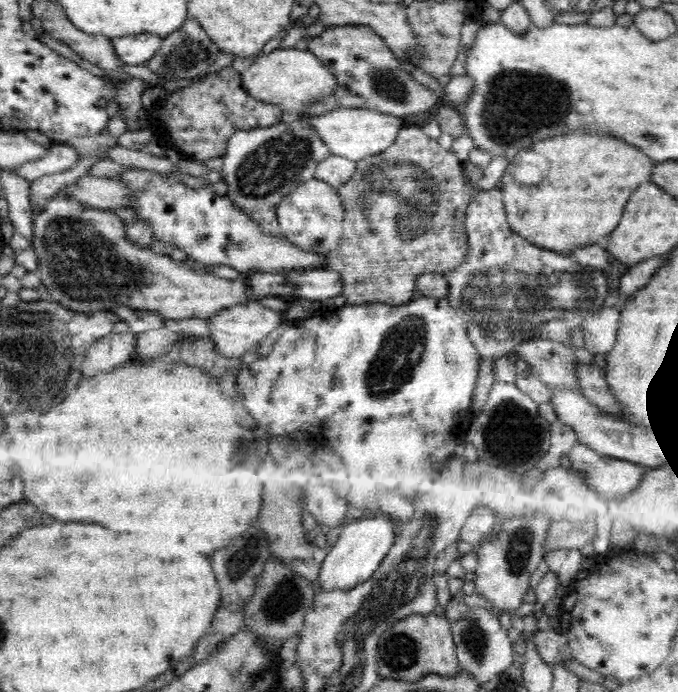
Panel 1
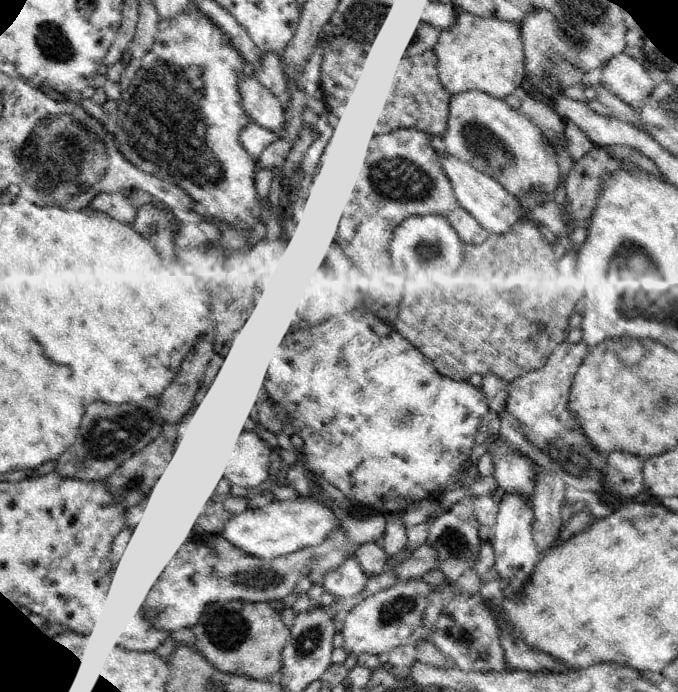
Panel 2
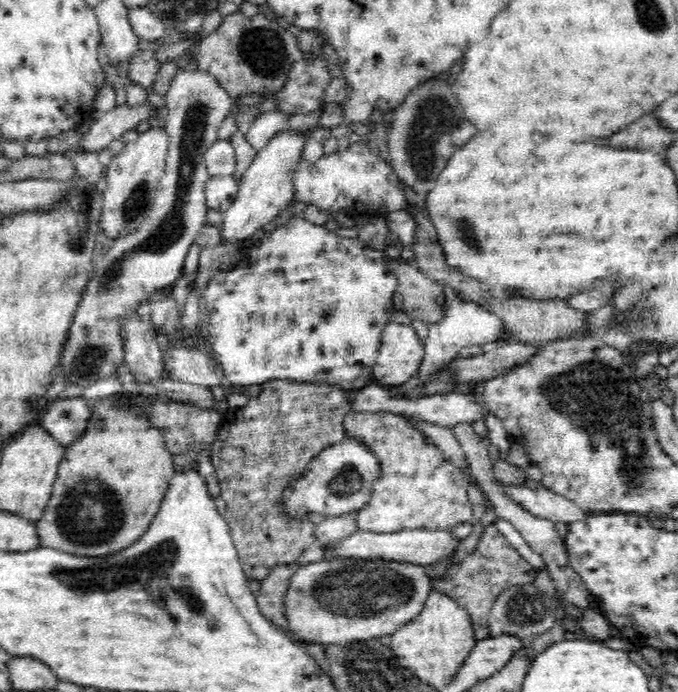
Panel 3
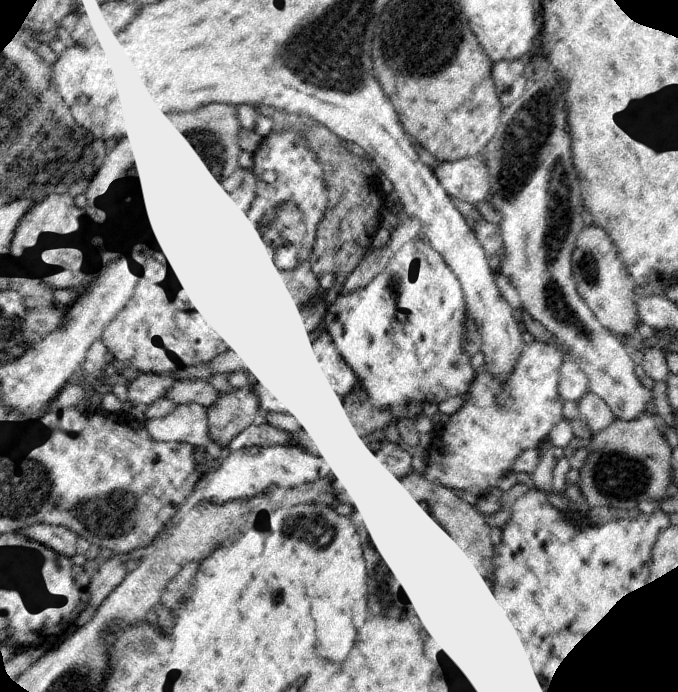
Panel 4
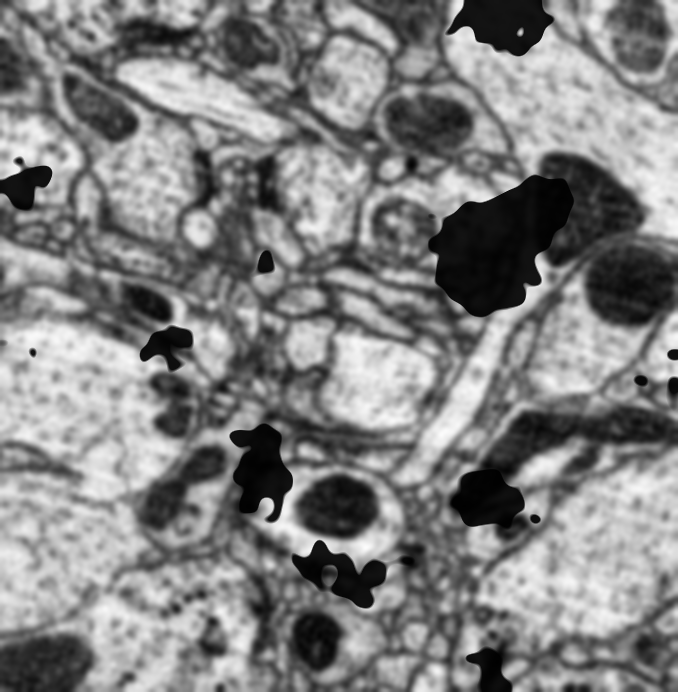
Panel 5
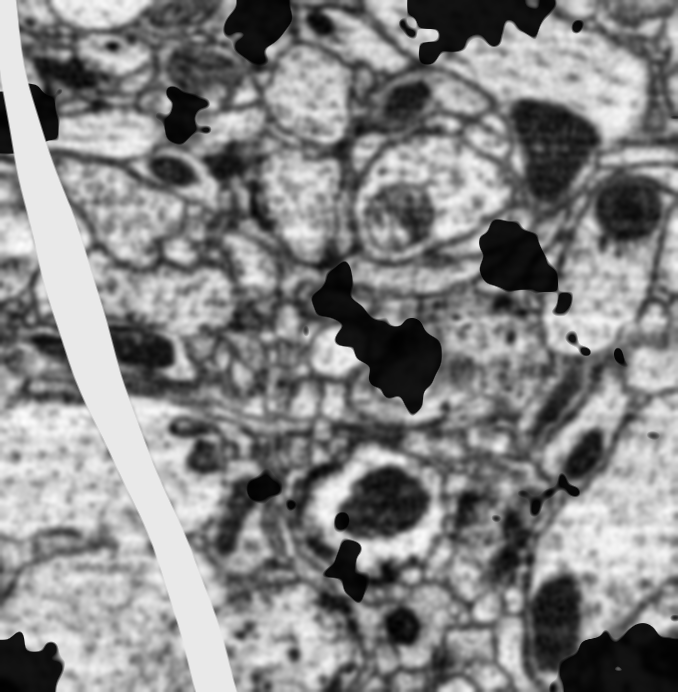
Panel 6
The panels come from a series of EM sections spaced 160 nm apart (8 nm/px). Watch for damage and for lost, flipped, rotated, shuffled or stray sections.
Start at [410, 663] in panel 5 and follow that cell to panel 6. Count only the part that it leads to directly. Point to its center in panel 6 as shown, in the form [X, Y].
[468, 644]

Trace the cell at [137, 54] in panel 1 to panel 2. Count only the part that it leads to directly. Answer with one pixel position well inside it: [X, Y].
[438, 15]

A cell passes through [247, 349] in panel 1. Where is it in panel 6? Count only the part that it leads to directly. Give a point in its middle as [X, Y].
[339, 350]

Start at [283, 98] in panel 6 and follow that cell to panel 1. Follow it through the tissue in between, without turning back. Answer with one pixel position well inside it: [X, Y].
[242, 16]

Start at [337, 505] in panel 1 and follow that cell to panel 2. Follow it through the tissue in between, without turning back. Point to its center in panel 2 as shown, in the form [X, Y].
[246, 459]

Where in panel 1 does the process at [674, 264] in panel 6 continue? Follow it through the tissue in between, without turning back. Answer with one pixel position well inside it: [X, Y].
[654, 224]

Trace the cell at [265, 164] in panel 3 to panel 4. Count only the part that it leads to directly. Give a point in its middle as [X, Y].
[285, 24]

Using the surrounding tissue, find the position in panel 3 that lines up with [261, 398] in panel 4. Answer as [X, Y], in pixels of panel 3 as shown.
[403, 360]

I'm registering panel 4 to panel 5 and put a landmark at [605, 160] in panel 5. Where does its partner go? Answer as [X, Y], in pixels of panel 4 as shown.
[300, 13]

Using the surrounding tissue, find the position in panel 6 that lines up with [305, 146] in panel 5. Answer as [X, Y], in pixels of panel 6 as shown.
[279, 155]

